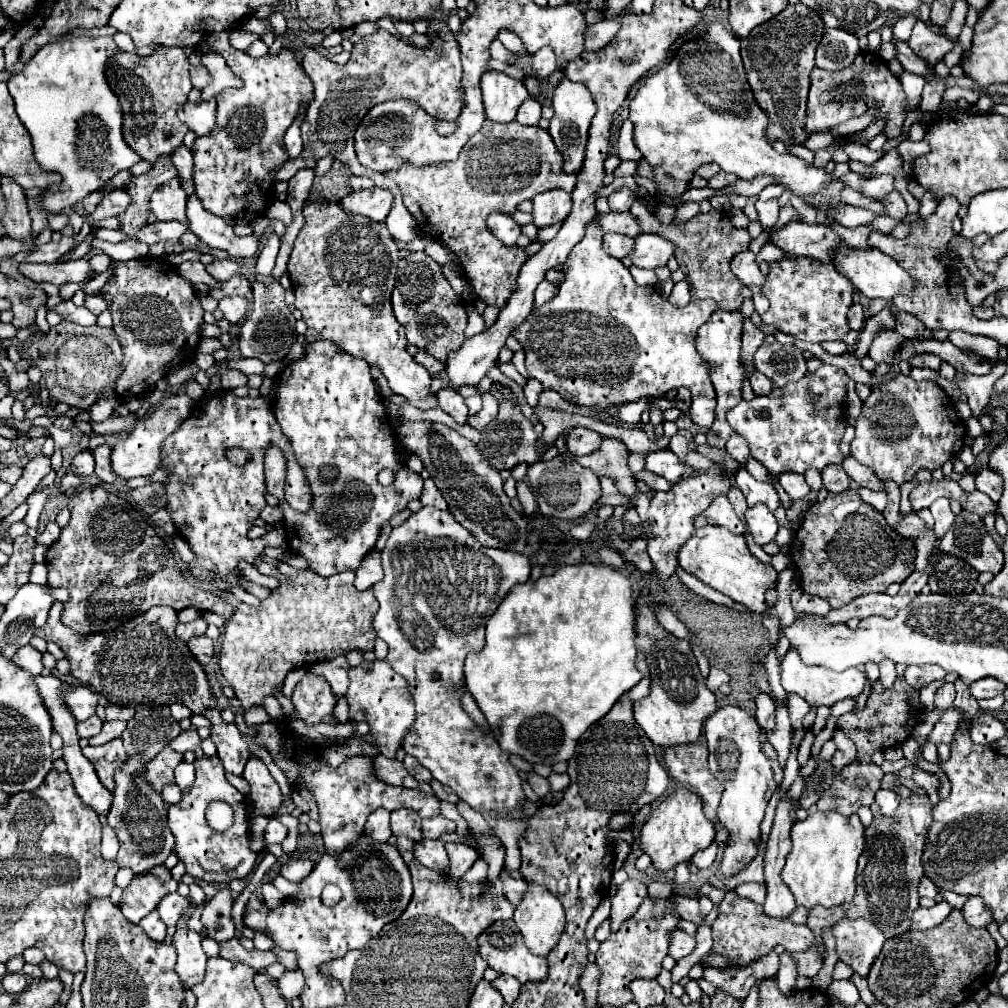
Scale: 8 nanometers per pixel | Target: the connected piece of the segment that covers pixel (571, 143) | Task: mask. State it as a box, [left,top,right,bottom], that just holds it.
[548,77,596,173]

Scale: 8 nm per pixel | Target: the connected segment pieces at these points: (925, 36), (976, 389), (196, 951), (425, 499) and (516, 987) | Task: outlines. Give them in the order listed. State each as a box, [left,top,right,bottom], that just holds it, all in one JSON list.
[[908,21,954,65],[942,363,1006,417],[172,903,206,987],[420,479,446,509],[494,975,520,1005]]

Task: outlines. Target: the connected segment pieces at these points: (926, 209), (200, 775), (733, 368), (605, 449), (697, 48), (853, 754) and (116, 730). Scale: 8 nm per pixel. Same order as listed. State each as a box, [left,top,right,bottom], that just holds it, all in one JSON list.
[[918,193,936,219],[168,755,258,883],[696,309,746,447],[559,437,636,497],[630,19,848,223],[832,731,858,771],[88,721,126,747]]

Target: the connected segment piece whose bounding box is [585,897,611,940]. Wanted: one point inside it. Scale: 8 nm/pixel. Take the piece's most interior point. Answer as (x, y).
(602, 912)

